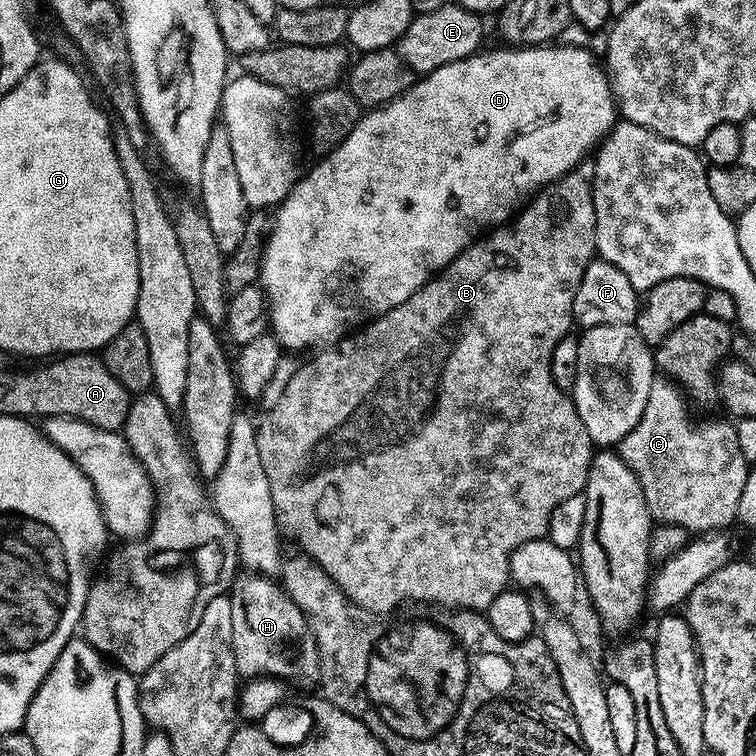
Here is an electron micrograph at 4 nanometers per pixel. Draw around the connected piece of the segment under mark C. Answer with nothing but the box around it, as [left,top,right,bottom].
[618,379,750,534]

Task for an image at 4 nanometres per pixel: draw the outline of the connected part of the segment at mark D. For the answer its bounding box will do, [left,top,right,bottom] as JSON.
[259,46,618,354]

